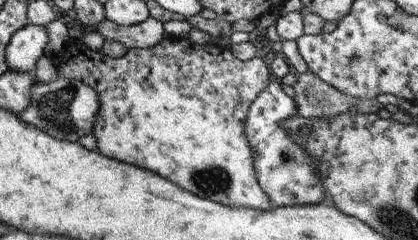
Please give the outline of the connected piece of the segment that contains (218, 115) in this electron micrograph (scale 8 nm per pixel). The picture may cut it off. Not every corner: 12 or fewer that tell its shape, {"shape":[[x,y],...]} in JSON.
{"shape":[[211,41],[50,58],[99,97],[91,147],[271,209],[243,123],[273,79]]}

